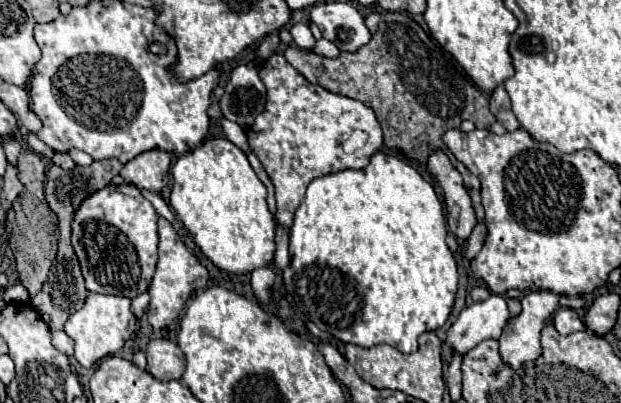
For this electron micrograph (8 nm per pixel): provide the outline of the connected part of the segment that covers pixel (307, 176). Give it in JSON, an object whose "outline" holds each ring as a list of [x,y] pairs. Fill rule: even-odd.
{"outline":[[[272,53],[268,61],[262,63],[260,77],[268,89],[266,107],[246,131],[248,147],[260,159],[270,181],[274,183],[278,205],[274,215],[276,225],[290,227],[292,215],[304,199],[310,181],[344,169],[364,169],[370,157],[382,147],[382,129],[368,105],[310,83],[284,59],[282,53]],[[356,129],[368,133],[366,145],[354,153],[346,153],[342,143],[350,139]]]}

